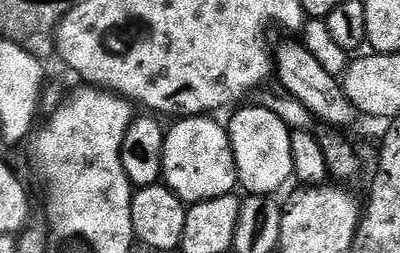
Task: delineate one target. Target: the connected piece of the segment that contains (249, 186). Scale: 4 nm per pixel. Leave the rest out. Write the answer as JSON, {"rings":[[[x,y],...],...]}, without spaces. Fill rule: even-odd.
{"rings":[[[257,105],[251,107],[241,106],[231,112],[232,120],[227,120],[228,136],[230,145],[234,149],[234,161],[236,162],[236,182],[239,190],[248,195],[262,195],[265,197],[275,196],[279,187],[284,187],[293,178],[291,159],[291,137],[293,132],[288,129],[282,118],[276,117],[270,109]]]}

